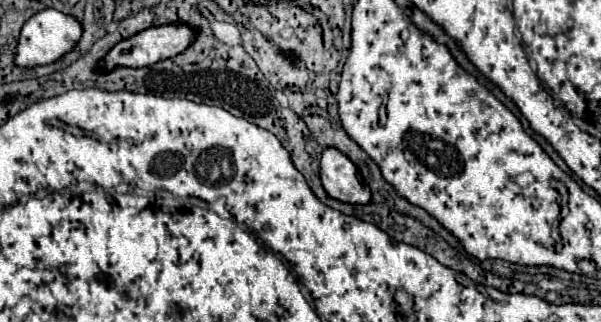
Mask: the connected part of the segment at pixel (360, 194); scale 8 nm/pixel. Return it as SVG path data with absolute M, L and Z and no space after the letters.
M328 147L322 153L320 179L332 199L360 205L370 201L370 187L356 171L356 165L334 147Z

